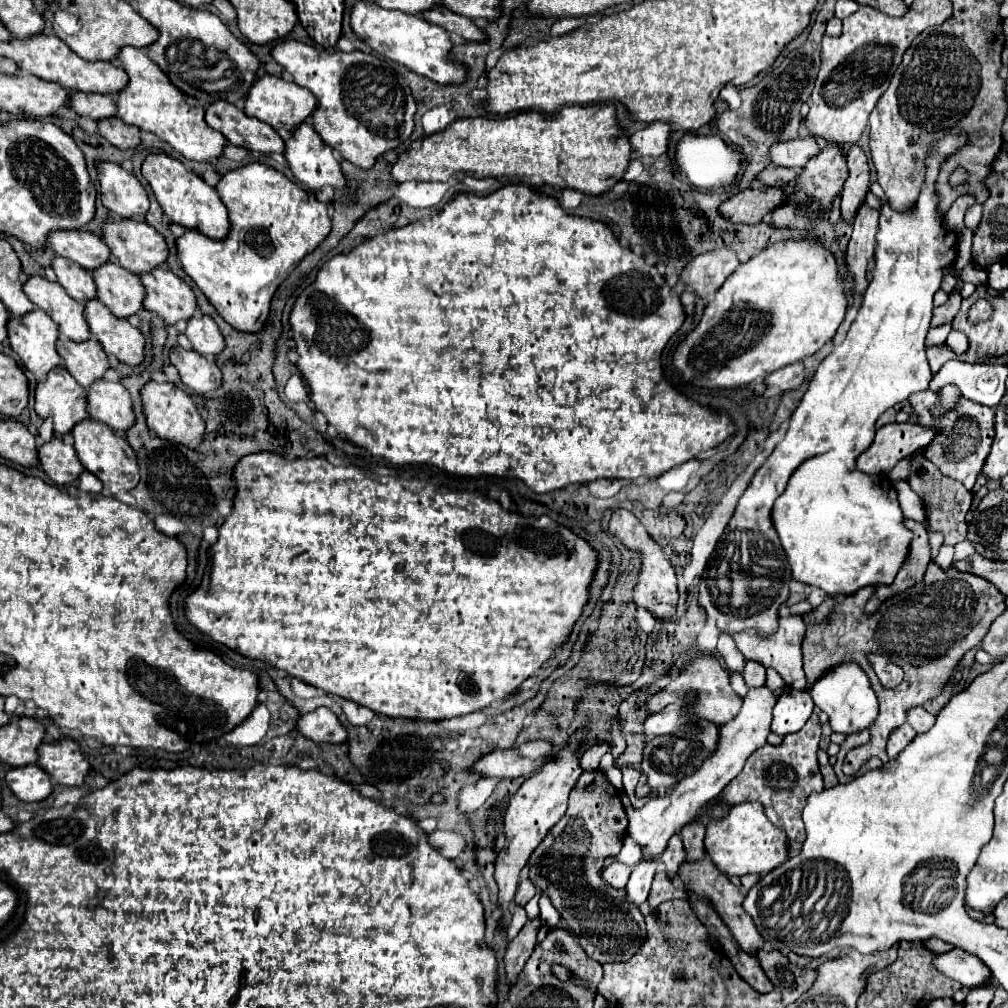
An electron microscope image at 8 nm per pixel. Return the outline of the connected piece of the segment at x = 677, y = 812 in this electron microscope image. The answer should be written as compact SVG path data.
M751 688L747 696L743 698L743 706L739 714L723 724L719 728L719 744L715 752L697 768L697 772L685 776L675 788L667 790L665 794L659 794L657 798L653 796L643 808L631 808L625 806L625 814L629 820L629 836L643 848L643 856L655 858L661 856L663 850L667 848L667 840L677 834L685 824L693 822L697 812L713 798L721 794L721 790L741 772L745 766L745 760L767 742L769 736L769 726L771 726L771 712L777 702L777 696L767 688Z

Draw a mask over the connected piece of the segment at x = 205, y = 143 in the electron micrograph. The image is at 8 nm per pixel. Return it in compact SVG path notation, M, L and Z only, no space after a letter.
M125 46L119 52L119 62L129 74L129 84L117 96L117 118L129 126L137 126L139 130L159 136L187 160L211 162L223 154L223 148L229 142L225 142L225 136L205 122L205 106L201 106L199 100L195 106L191 98L161 72L161 68L157 68L141 48Z

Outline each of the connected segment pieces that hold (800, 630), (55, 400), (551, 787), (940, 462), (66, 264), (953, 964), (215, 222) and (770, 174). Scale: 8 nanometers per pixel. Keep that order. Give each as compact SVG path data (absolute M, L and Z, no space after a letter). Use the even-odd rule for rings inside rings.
M787 616L787 618L779 618L779 630L773 636L761 638L761 636L751 636L747 632L735 634L735 644L739 648L739 652L745 656L745 660L755 660L759 664L763 664L765 668L775 668L781 678L785 680L785 684L793 690L805 690L805 672L803 672L803 656L801 656L801 644L805 638L805 620L803 616Z
M59 366L47 374L45 382L37 384L35 412L43 420L51 418L55 434L63 436L71 432L75 424L89 418L87 390L81 388L63 366Z
M577 732L571 738L569 748L559 750L559 758L545 764L545 768L541 768L535 776L527 778L523 786L509 800L509 806L505 810L505 848L499 852L495 864L495 880L499 884L499 904L503 910L503 922L509 920L509 906L513 902L519 884L521 868L527 864L531 852L541 844L541 840L547 836L551 826L557 824L567 810L567 796L581 776L579 758L575 756L575 748L579 746L581 734L583 732Z
M923 390L913 396L909 396L909 402L919 412L919 420L923 426L941 426L941 432L935 436L935 440L927 448L927 458L941 470L943 476L949 476L953 480L963 482L967 490L973 488L993 444L993 420L995 420L995 408L975 404L971 400L961 398L961 404L955 406L951 412L947 412L943 418L933 418L929 414L929 408L937 402L937 392ZM969 414L971 418L965 418Z
M57 256L53 260L53 270L55 270L57 278L59 278L59 284L65 288L65 292L73 300L87 302L87 300L93 300L97 296L93 276L85 268L81 268L79 264Z
M955 948L947 954L937 954L933 964L945 976L961 982L969 990L993 982L993 974L989 972L989 968L981 964L977 956L969 956L969 952L961 952L961 948Z
M151 154L143 162L143 178L149 182L157 202L161 204L163 212L171 218L171 222L189 228L201 230L201 234L209 238L227 238L229 234L229 218L227 208L221 202L215 188L207 186L203 178L189 172L179 160L165 156L165 154Z
M771 166L771 168L765 168L765 172L761 172L757 180L765 186L785 186L785 184L793 184L793 180L797 180L797 176L799 176L797 170Z

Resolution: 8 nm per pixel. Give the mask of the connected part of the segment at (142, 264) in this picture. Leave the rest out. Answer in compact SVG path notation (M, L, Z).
M109 218L103 224L103 240L111 248L113 262L117 262L119 266L123 266L125 270L129 270L137 276L145 274L145 272L151 272L153 268L165 264L167 256L169 256L169 248L167 248L167 242L165 242L163 234L157 232L147 222L139 222L139 220L131 220L131 218L127 218L127 220Z

